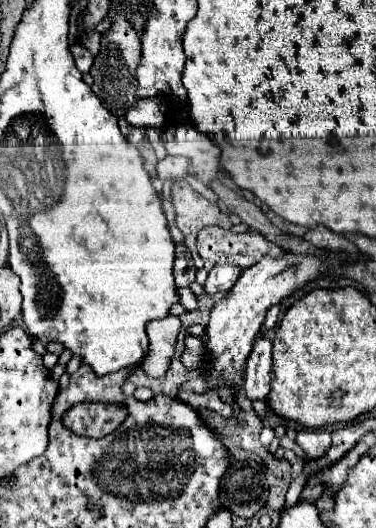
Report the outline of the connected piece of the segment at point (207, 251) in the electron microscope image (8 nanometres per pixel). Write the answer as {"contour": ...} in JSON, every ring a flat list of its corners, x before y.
{"contour":[[215,225,203,227,197,235,197,251,203,261,211,263,235,263,239,269,247,269,261,257,279,257,285,251,273,241,265,239,257,231,233,233]]}

